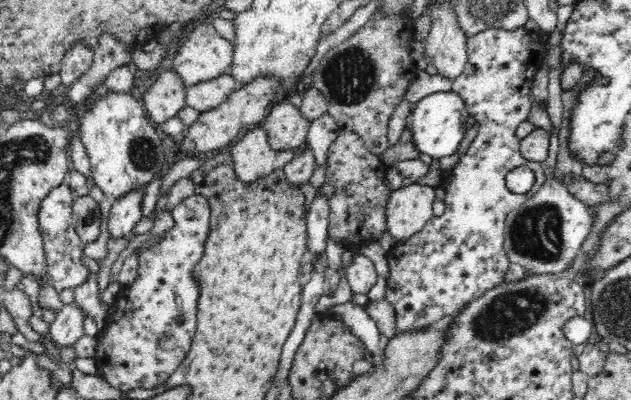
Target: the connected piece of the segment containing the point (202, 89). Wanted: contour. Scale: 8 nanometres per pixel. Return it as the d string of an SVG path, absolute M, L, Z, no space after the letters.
M226 73L215 79L202 82L186 89L186 105L199 112L216 109L224 103L239 85L231 74Z

